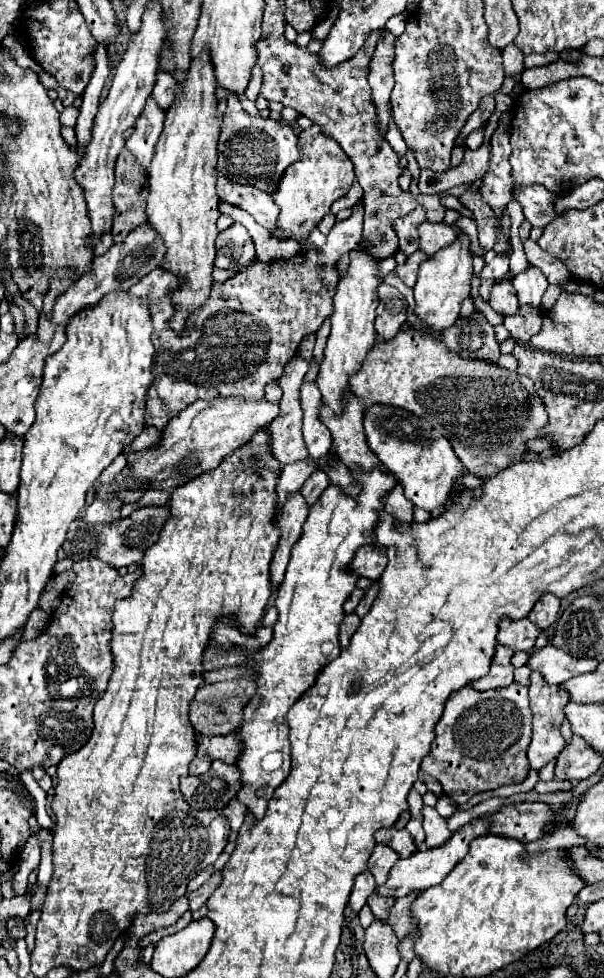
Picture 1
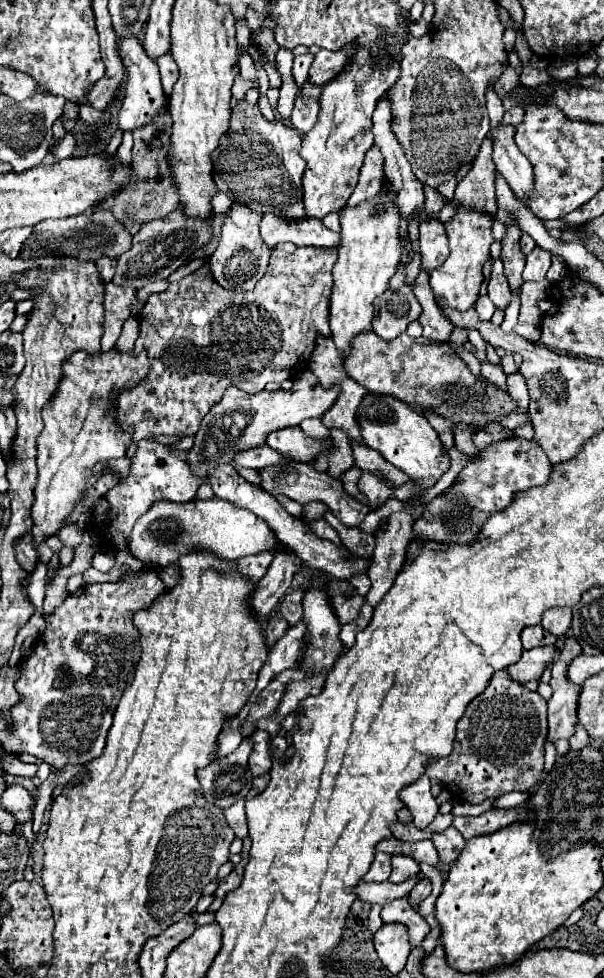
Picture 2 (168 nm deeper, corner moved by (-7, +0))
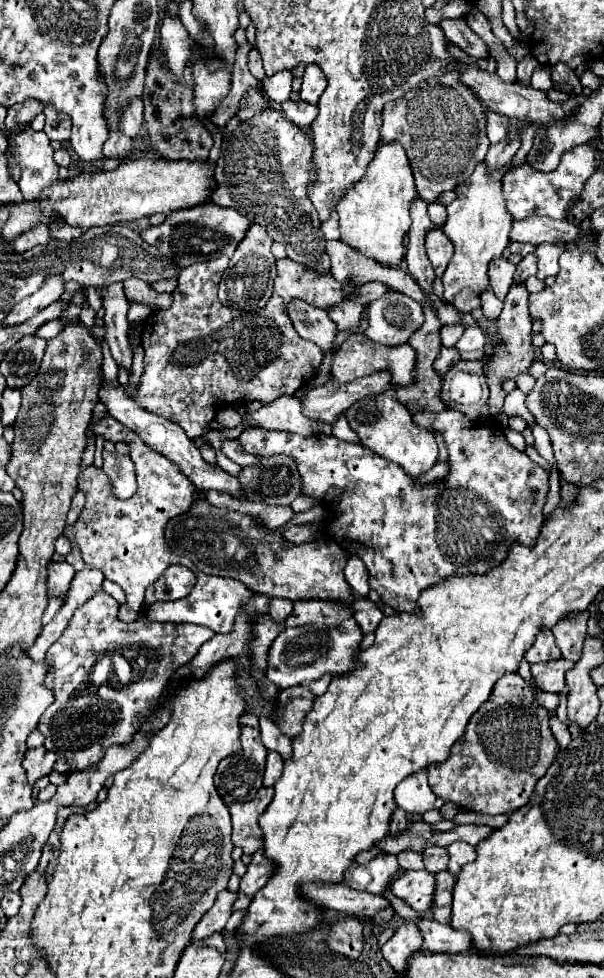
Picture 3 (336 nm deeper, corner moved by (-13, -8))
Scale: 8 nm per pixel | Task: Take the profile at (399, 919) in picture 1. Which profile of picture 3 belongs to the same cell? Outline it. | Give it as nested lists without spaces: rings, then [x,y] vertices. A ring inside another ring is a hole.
[[[442,871],[442,873],[436,873],[436,879],[438,879],[438,883],[436,883],[436,905],[450,905],[456,877],[450,871]]]

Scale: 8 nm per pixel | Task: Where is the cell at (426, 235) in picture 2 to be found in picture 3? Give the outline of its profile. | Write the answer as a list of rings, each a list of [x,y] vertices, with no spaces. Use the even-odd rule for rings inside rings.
[[[434,229],[426,235],[426,255],[432,263],[432,269],[436,273],[436,277],[442,277],[448,265],[448,259],[452,257],[452,241],[444,235],[444,231]]]

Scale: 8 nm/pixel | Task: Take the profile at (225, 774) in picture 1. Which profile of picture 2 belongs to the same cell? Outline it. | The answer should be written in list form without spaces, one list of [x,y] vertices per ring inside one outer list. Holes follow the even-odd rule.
[[[244,739],[234,753],[210,763],[204,769],[202,777],[198,773],[198,781],[202,785],[208,803],[226,809],[234,805],[238,799],[246,797],[252,785],[248,755],[250,755],[250,739]]]

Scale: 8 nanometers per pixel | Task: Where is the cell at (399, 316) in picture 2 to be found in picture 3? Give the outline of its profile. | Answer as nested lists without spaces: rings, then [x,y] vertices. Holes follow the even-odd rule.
[[[388,289],[368,307],[366,337],[380,345],[402,345],[424,323],[422,305]]]

